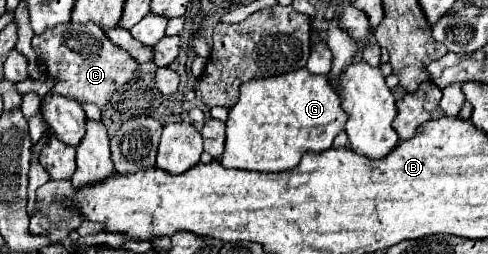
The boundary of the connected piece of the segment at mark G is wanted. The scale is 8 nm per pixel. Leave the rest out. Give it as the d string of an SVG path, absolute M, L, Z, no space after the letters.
M303 67L287 75L251 79L241 85L239 103L229 109L225 151L219 157L219 163L225 167L245 169L245 171L263 171L263 173L289 171L299 165L301 157L307 151L315 151L315 153L327 151L333 139L341 131L345 131L345 123L347 123L347 113L343 111L341 101L325 75L313 75Z

